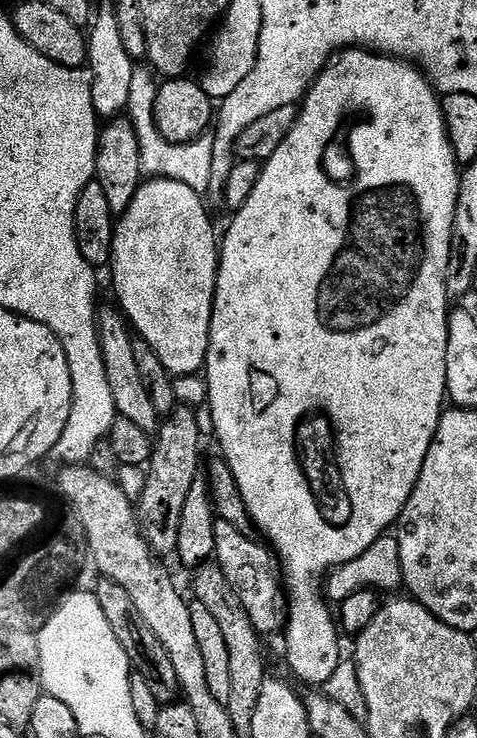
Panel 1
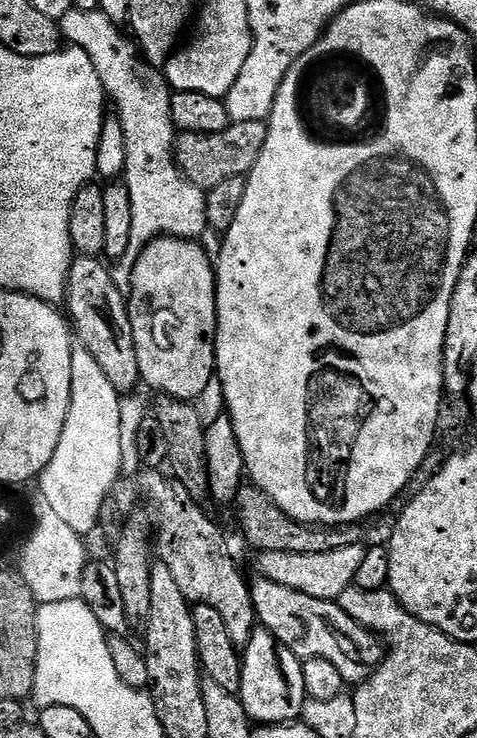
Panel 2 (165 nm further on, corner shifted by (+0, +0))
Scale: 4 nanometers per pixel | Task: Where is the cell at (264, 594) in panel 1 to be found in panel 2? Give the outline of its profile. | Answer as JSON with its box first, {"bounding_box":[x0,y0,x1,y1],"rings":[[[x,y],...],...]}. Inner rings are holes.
{"bounding_box":[250,575,386,686],"rings":[[[257,575],[255,579],[256,581],[251,581],[250,587],[259,627],[288,647],[300,661],[325,660],[330,662],[338,666],[338,672],[342,674],[345,683],[358,686],[368,680],[384,660],[386,649],[380,637],[367,632],[361,624],[354,622],[354,618],[350,618],[350,614],[346,614],[346,610],[342,610],[339,603],[310,598],[310,594],[290,590],[290,586],[278,586],[278,582],[270,582],[261,575]]]}

